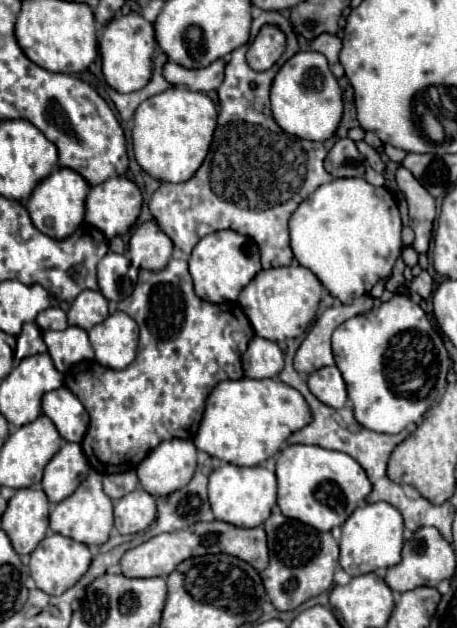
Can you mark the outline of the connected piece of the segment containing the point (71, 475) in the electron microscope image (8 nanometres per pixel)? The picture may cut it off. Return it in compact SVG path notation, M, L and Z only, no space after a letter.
M66 443L46 465L42 489L52 503L60 503L70 497L74 489L86 479L90 465L82 453L80 443Z

